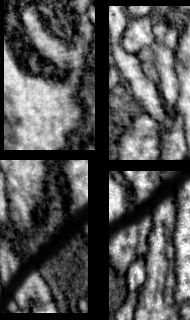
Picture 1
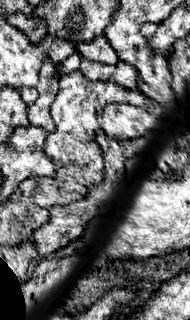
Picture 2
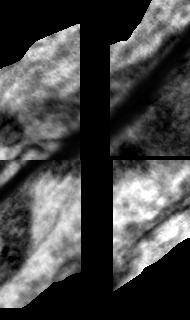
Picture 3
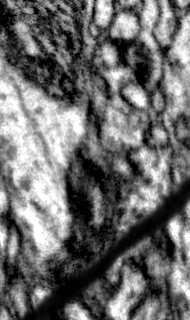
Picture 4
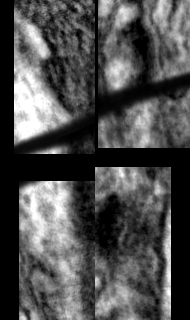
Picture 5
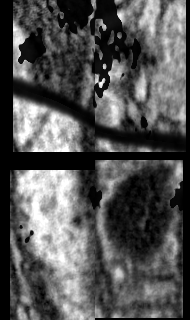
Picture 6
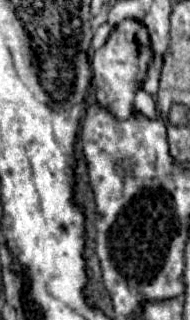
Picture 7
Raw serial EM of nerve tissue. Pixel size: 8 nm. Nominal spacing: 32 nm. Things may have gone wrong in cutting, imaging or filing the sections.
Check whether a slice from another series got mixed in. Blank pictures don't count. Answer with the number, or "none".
2

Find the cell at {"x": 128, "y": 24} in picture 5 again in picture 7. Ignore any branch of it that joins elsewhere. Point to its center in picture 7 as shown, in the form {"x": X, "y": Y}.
{"x": 124, "y": 9}

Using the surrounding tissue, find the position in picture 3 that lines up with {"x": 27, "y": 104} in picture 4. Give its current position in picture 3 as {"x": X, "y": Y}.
{"x": 46, "y": 229}

